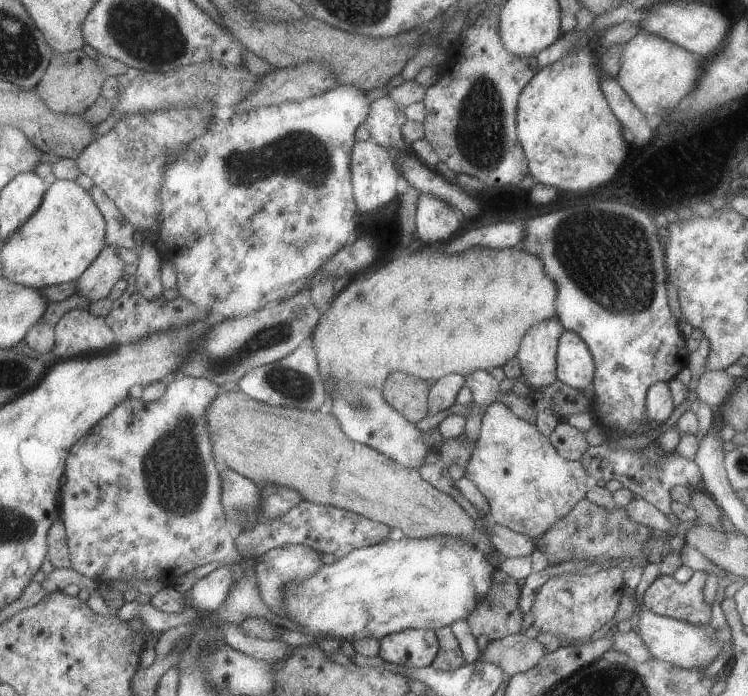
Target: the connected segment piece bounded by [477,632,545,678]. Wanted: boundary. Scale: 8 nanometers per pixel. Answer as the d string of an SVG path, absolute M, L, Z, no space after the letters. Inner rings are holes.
M517 632L500 639L488 640L482 651L478 650L479 661L498 666L507 678L515 673L534 667L545 654L537 639L531 639L523 632Z

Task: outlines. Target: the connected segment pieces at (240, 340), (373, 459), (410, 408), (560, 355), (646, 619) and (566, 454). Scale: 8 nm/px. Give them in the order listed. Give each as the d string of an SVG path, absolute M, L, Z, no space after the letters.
M307 288L290 299L271 304L253 314L236 319L225 319L223 322L219 321L219 326L215 324L210 331L204 346L192 353L188 364L176 374L178 378L185 375L209 378L209 380L213 380L219 386L223 386L227 382L238 383L250 370L289 356L309 337L313 336L322 315L317 308L318 306L313 300L312 292Z
M243 390L237 392L221 391L220 395L214 400L214 404L208 408L207 426L213 441L215 458L217 458L217 460L223 460L228 468L244 474L246 477L253 479L260 485L264 485L265 487L281 486L286 489L299 491L309 502L318 505L341 507L342 509L362 514L363 516L380 522L385 526L390 526L394 531L396 531L397 535L402 535L407 538L419 539L421 537L449 535L452 537L464 538L472 545L474 543L478 544L478 541L474 541L472 538L475 529L478 528L478 523L462 509L462 506L456 500L453 500L453 498L451 498L448 494L437 490L432 484L425 482L424 477L418 470L412 469L411 467L401 466L400 464L393 462L392 459L387 458L384 454L381 454L378 450L375 450L372 446L354 441L344 431L341 421L329 409L312 411L294 409L293 407L286 406L271 406L270 404L251 398L251 396L245 394L245 391Z
M402 372L388 374L381 388L385 402L410 423L419 422L427 415L429 390L425 380Z
M573 331L563 332L556 350L556 380L582 391L593 380L594 370L585 342Z
M717 600L711 604L710 619L705 627L655 614L643 603L637 606L639 620L636 633L647 647L650 656L657 660L674 664L682 669L707 666L721 651L723 645L731 642L732 634Z
M559 421L548 437L557 454L570 461L580 459L590 445L586 434L569 426L568 422Z

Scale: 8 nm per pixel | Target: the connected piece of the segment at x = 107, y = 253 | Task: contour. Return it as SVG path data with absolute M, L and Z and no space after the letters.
M107 244L78 280L78 294L86 297L90 303L107 298L124 274L125 262L119 256L119 247Z

